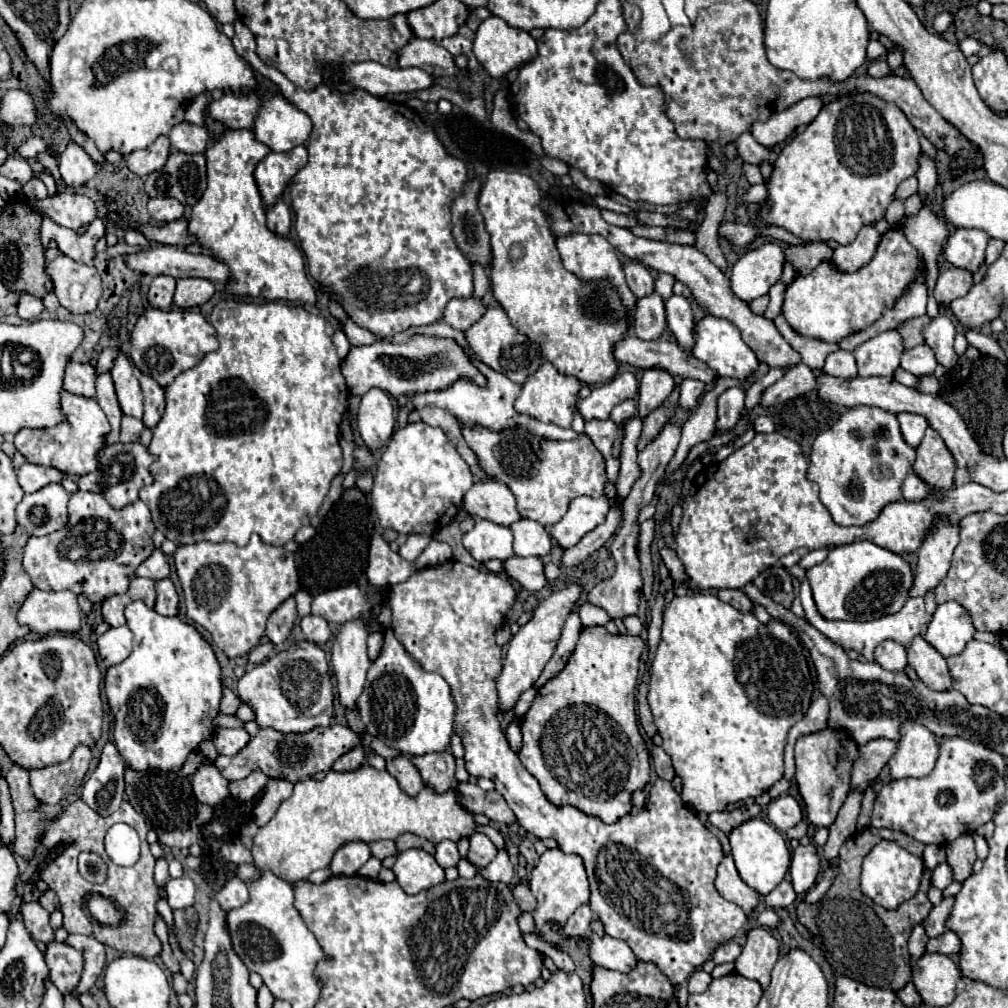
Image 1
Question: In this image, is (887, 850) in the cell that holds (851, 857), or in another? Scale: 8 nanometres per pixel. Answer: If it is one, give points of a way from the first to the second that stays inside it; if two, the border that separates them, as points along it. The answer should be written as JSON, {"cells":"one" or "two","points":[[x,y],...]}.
{"cells":"two","points":[[922,857],[908,852],[908,850],[902,848],[893,840],[878,842],[864,858],[861,867],[861,889],[866,895]]}

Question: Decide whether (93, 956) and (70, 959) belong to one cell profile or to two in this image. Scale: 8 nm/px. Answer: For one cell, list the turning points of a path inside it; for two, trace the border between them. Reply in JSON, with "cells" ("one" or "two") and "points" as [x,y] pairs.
{"cells":"two","points":[[66,943],[72,946],[72,948],[81,951],[85,962],[80,982],[76,989],[74,990],[73,994]]}

